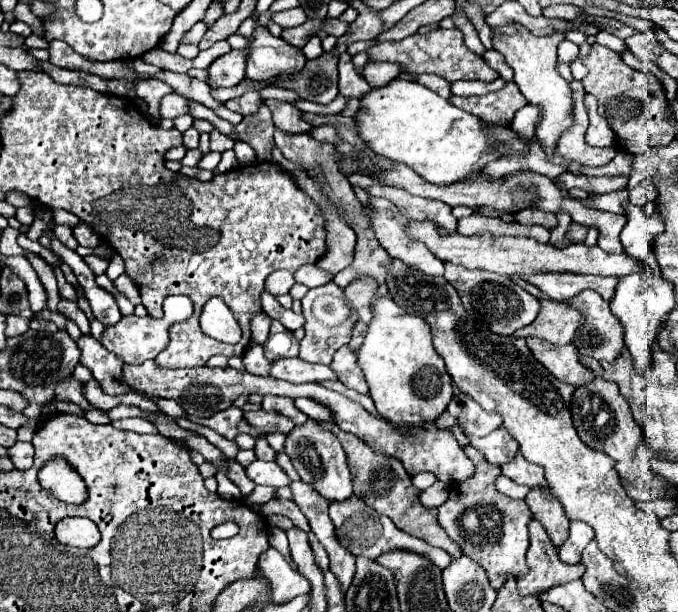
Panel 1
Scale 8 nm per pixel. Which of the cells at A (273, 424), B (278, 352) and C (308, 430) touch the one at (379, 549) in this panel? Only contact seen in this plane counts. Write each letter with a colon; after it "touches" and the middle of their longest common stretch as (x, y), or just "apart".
A: apart
B: apart
C: touches (342, 501)

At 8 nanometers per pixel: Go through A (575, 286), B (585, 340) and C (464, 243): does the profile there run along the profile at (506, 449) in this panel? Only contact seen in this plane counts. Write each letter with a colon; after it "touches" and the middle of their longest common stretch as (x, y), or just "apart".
A: apart
B: apart
C: apart

